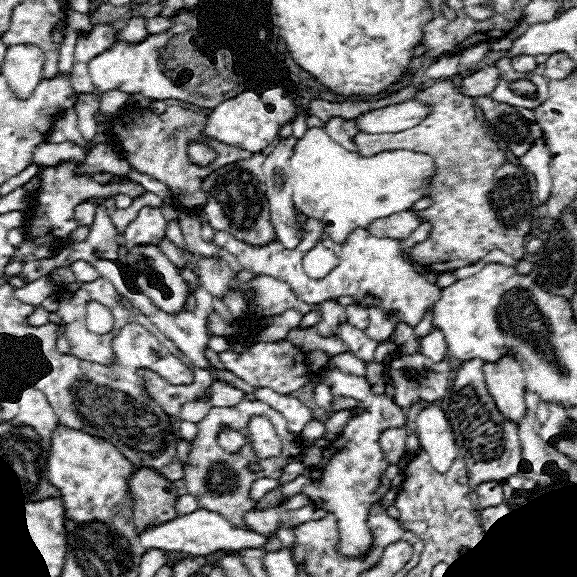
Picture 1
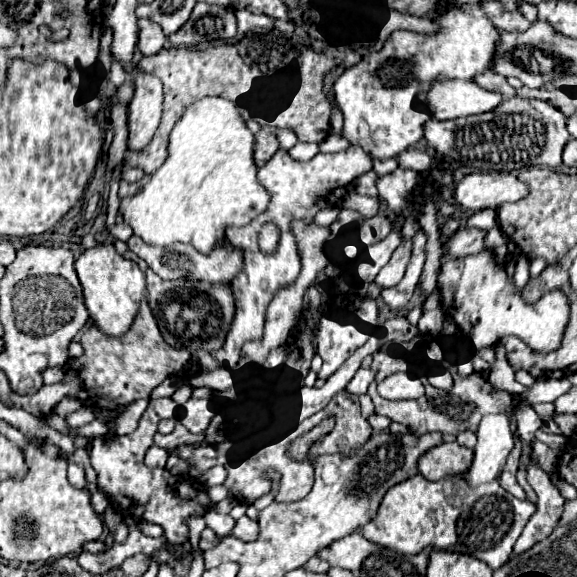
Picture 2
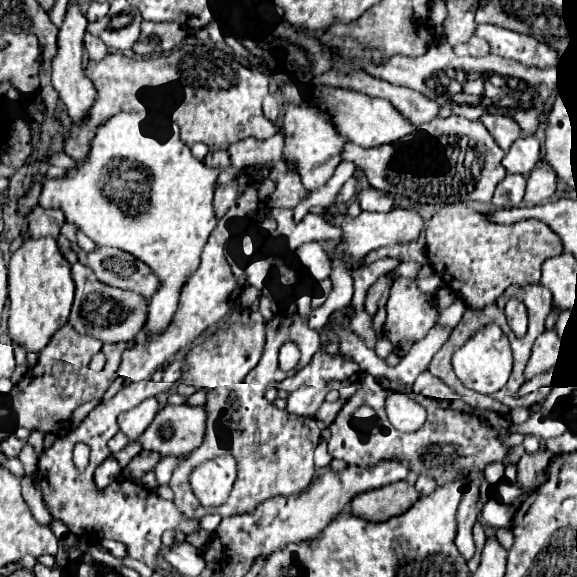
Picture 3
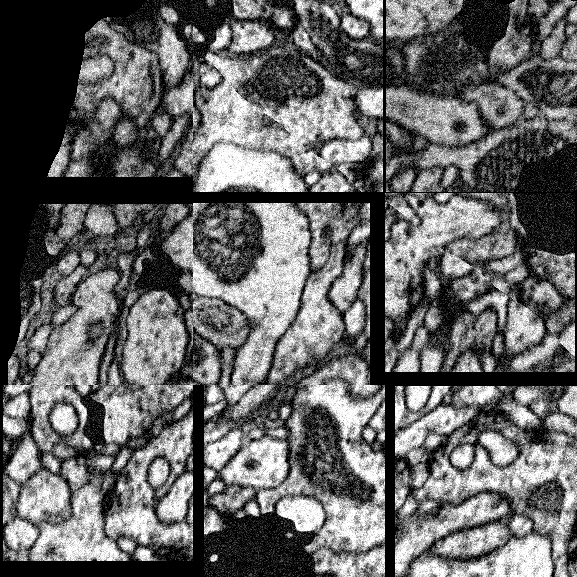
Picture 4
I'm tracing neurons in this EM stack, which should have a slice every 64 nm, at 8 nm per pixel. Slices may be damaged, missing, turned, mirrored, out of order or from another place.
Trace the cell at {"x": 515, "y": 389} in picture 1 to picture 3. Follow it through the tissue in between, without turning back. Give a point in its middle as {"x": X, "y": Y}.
{"x": 369, "y": 122}

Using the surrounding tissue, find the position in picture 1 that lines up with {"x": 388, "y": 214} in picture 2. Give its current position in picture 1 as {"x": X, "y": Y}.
{"x": 381, "y": 352}

